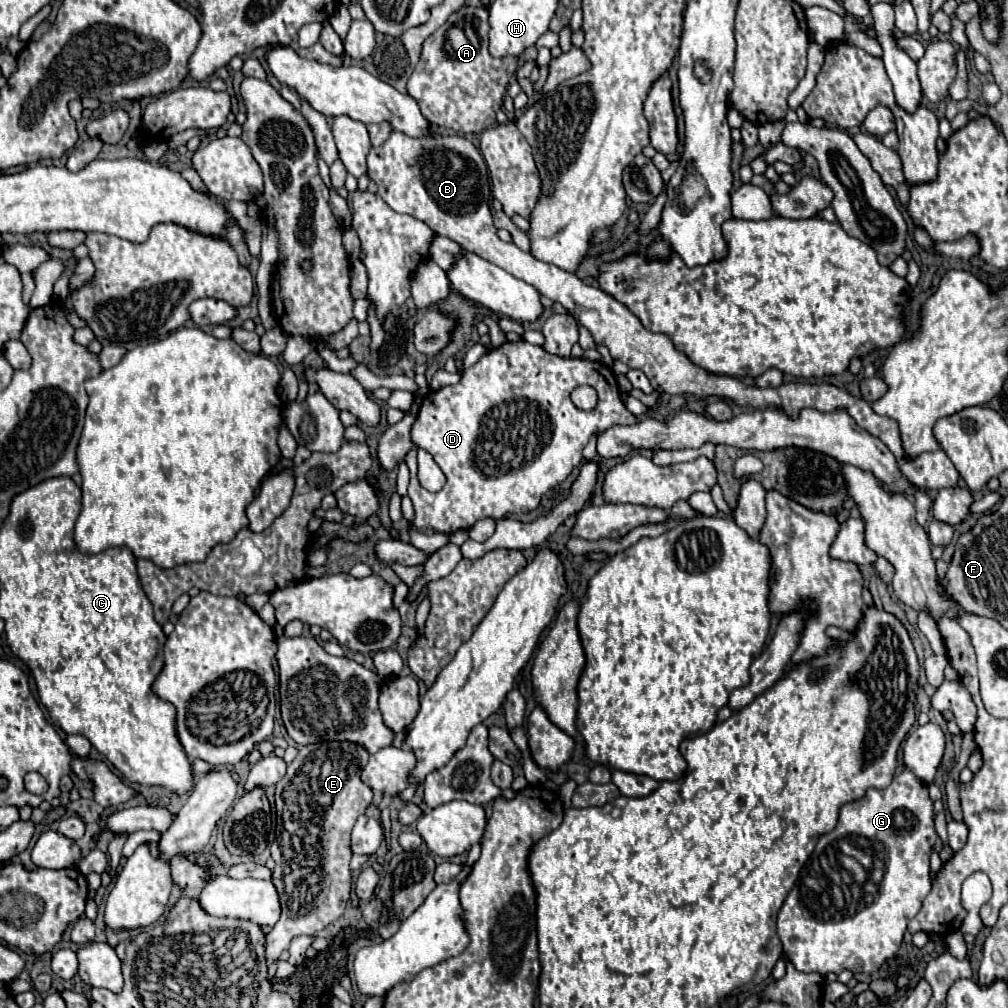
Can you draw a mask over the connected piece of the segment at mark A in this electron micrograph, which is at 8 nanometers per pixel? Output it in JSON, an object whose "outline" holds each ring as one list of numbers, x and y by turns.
{"outline":[[483,6,461,8,423,42,421,60,407,82,407,92,419,102,423,116,437,128,481,134,495,124,495,114,503,104,503,94,511,76,515,76,519,60,495,60,489,56,487,12]]}

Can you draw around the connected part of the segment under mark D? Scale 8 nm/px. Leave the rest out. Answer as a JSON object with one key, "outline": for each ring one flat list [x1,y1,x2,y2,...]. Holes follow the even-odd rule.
{"outline":[[525,340,505,342,503,346,483,354,455,386,445,386,425,396,417,420,411,430,413,442,427,450,437,466,443,470,447,482,443,490,429,492,417,478,417,452,411,450,405,456,405,464,411,472,409,498,415,508,415,528,431,528,451,534,455,530,467,530,481,518,499,520,505,514,531,512,539,506,543,494,563,482,581,460,581,452,593,434,601,434,615,424,635,424,637,418,625,408,617,386,617,376,603,362,591,362,585,358,561,358,545,352,541,346,533,346],[577,386,591,386,597,390,597,406,591,412,575,408,571,392]]}

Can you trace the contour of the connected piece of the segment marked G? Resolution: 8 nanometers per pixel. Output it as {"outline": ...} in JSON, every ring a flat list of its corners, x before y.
{"outline":[[903,770,899,776,895,776,885,790,871,788,861,800,841,806,837,826,819,838,815,852,829,852,833,844,833,848,843,856,855,858,863,866,867,878,863,884,859,884,861,890,857,890,857,882,853,882,853,890,847,888,843,898,831,894,827,896,827,892,807,886,803,880,793,886,777,916,777,934,783,942,783,954,787,960,799,972,819,972,823,976,829,972,839,974,843,970,867,974,877,972,881,964,899,950,907,922,921,910,923,896,927,896,931,890,929,854,935,840,937,832,933,826,933,802,929,798,927,786,911,770]]}

